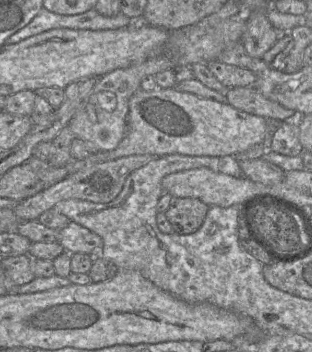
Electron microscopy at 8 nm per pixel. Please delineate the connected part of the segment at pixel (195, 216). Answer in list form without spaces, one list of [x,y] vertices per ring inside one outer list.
[[[172,198],[165,212],[175,233],[188,235],[196,232],[203,224],[209,206],[197,198]]]

